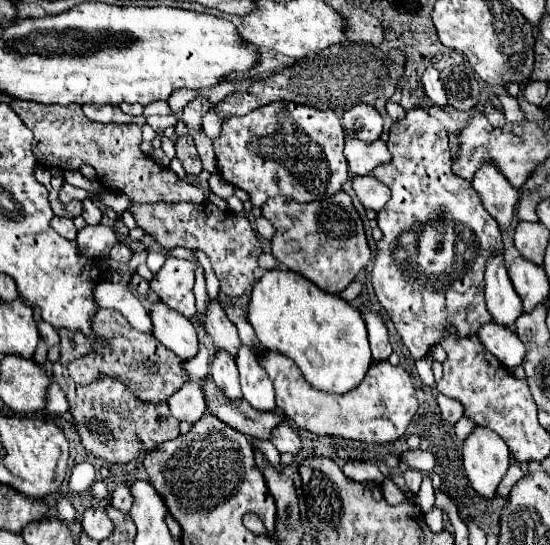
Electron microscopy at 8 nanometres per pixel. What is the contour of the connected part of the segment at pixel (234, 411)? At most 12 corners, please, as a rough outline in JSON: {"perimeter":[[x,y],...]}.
{"perimeter":[[207,377],[199,385],[207,413],[247,437],[267,439],[285,421],[245,399],[229,401]]}

